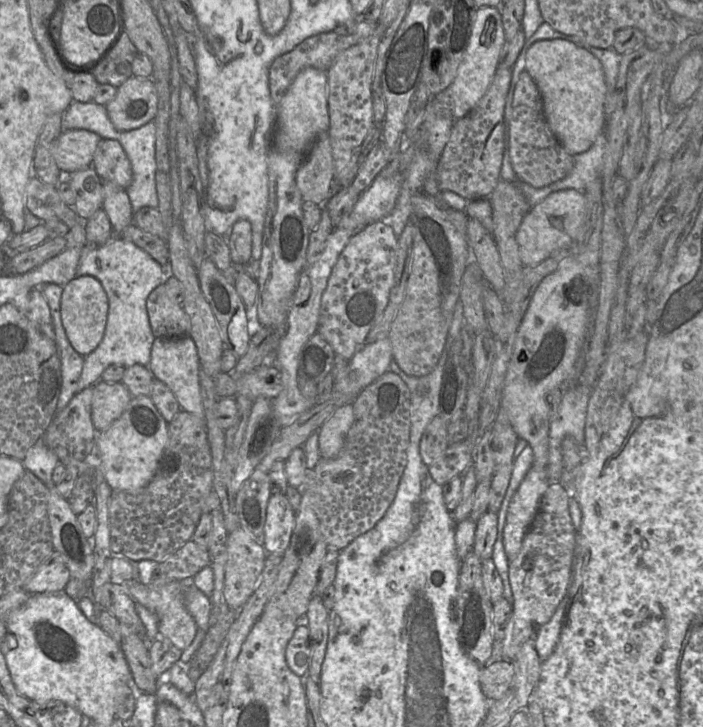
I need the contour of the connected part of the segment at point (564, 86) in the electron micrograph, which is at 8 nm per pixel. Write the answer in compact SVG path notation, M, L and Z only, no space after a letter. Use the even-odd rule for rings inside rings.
M565 39L533 43L526 52L525 69L535 81L553 135L571 156L587 151L605 128L606 84L600 61L585 48Z

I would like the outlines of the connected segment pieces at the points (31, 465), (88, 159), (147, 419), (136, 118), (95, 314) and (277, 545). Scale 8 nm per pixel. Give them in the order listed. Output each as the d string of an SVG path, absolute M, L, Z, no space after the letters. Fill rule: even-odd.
M43 437L27 451L22 463L26 470L32 472L49 488L55 486L52 483L52 473L60 461L44 443Z
M85 129L64 130L53 144L53 158L65 175L92 166L101 137Z
M150 396L132 397L122 415L97 434L96 455L112 490L142 491L154 478L168 439L168 422Z
M131 76L117 88L115 97L105 106L117 130L137 129L155 118L158 106L156 85L151 78Z
M90 275L76 276L63 286L60 312L63 327L72 347L87 356L103 339L109 311L109 302L101 282Z
M271 494L266 511L262 545L268 554L283 556L295 526L295 511L285 494Z

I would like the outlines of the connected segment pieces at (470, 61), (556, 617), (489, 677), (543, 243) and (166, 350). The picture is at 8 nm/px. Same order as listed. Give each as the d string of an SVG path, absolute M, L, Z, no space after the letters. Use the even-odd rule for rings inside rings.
M483 6L477 8L470 39L463 58L458 66L456 76L447 93L452 105L455 119L465 117L482 99L494 79L498 69L501 50L505 43L500 7Z
M567 589L550 620L541 626L535 636L535 649L541 661L546 660L553 653L559 642L566 606L569 601L570 593Z
M491 659L479 671L479 684L489 701L502 697L509 689L514 678L513 661Z
M574 189L553 192L540 203L531 207L516 232L522 264L524 266L537 265L556 251L573 246L580 237L584 217L584 193Z
M189 335L179 338L156 338L154 340L148 365L152 375L172 390L181 409L204 420L199 384L199 366L197 347Z

